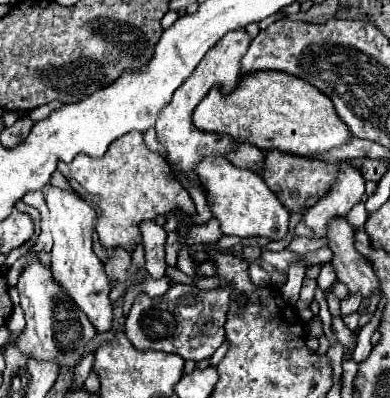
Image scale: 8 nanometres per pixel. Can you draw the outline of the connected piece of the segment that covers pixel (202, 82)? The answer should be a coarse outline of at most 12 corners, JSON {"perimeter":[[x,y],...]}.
{"perimeter":[[245,27],[209,49],[155,125],[173,173],[235,151],[231,137],[197,131],[193,109],[215,85],[239,81]]}

